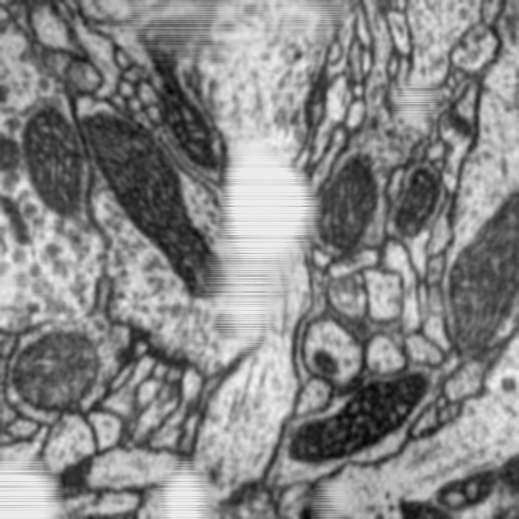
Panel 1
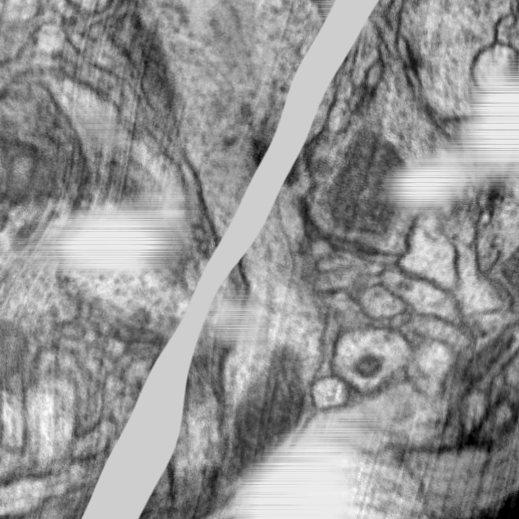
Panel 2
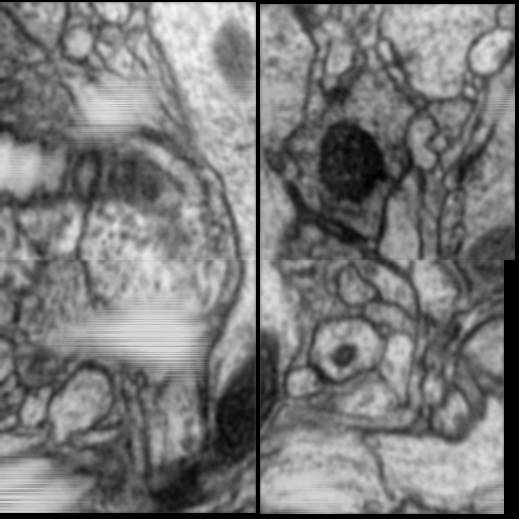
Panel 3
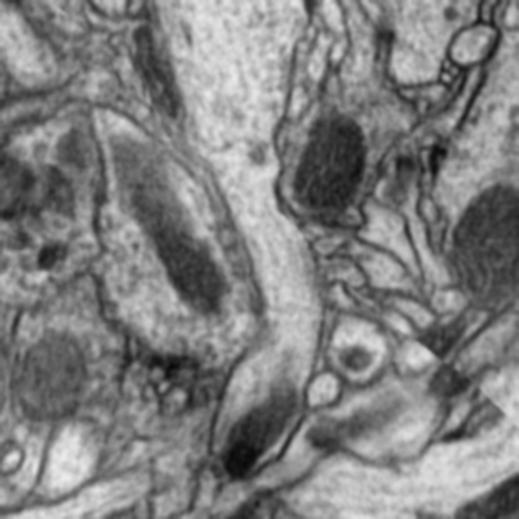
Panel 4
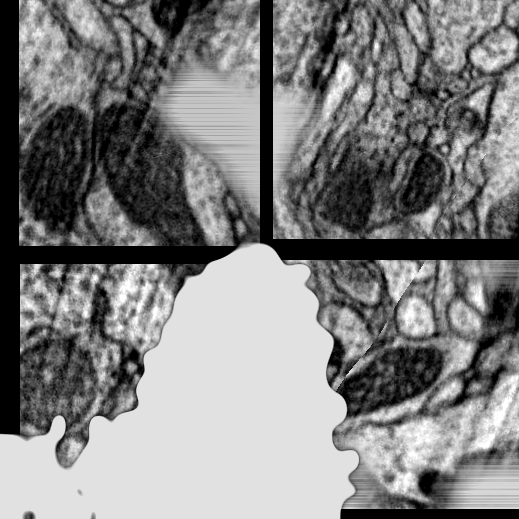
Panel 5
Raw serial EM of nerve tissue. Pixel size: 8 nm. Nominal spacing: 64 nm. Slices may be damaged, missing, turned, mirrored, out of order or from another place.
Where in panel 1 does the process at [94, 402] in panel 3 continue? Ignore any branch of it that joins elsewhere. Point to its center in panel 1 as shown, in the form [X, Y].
[72, 440]

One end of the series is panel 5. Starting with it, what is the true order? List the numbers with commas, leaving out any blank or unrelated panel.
5, 1, 4, 2, 3

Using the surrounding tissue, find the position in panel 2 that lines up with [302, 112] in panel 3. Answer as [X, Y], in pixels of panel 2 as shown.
[329, 112]

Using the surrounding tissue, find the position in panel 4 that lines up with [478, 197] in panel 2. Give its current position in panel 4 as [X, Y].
[421, 153]

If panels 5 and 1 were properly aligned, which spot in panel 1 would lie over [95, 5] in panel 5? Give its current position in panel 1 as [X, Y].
[64, 17]

